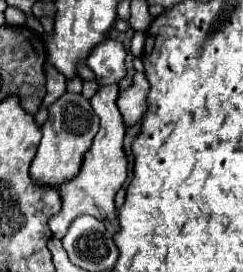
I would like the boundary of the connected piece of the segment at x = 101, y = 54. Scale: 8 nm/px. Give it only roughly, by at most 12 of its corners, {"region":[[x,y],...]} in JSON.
{"region":[[104,39],[90,51],[86,65],[102,85],[126,75],[120,41]]}

